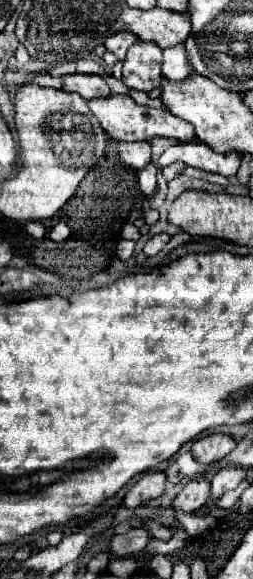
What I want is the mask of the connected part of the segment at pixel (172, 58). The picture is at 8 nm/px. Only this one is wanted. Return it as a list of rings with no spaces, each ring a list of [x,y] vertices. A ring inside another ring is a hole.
[[[166,48],[164,50],[164,66],[162,66],[162,76],[182,80],[192,72],[192,66],[186,62],[186,52],[182,48]]]

